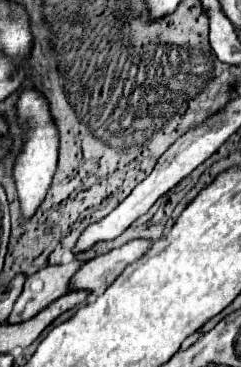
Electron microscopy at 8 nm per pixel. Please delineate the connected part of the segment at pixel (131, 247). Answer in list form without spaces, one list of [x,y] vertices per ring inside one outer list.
[[[131,240],[121,248],[115,248],[103,256],[89,260],[79,272],[71,278],[71,290],[89,290],[93,296],[99,296],[107,290],[107,286],[139,256],[147,254],[151,248],[151,240]]]

